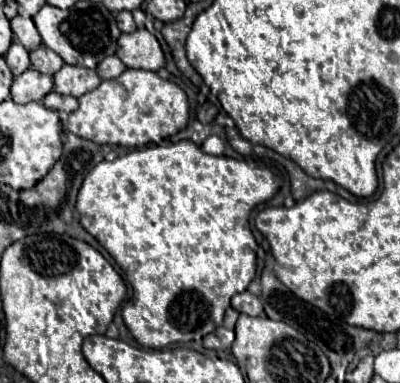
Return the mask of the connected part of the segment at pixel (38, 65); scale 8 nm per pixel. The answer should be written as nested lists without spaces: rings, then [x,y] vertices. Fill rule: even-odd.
[[[40,45],[38,49],[34,49],[30,53],[30,61],[32,61],[32,69],[46,75],[54,75],[64,65],[62,57],[56,55],[52,49],[48,49],[46,45]]]

